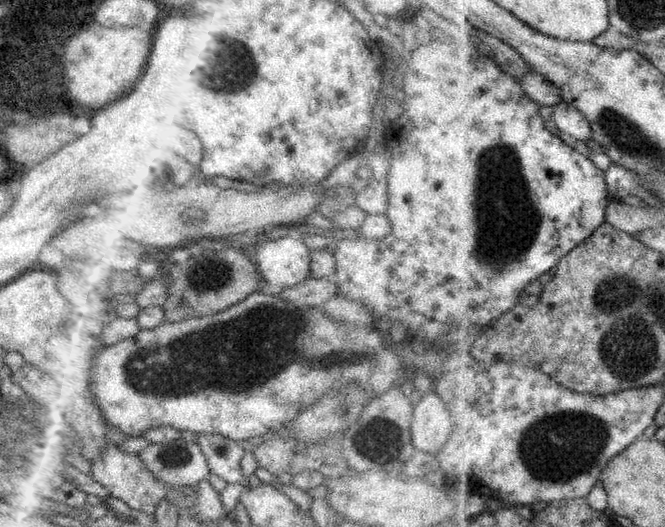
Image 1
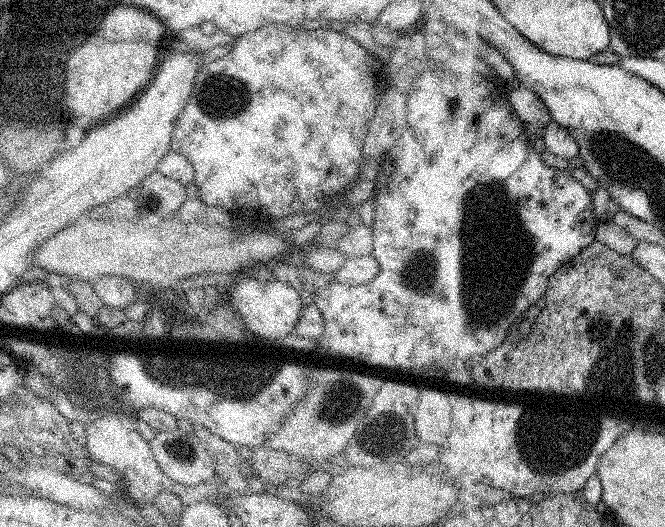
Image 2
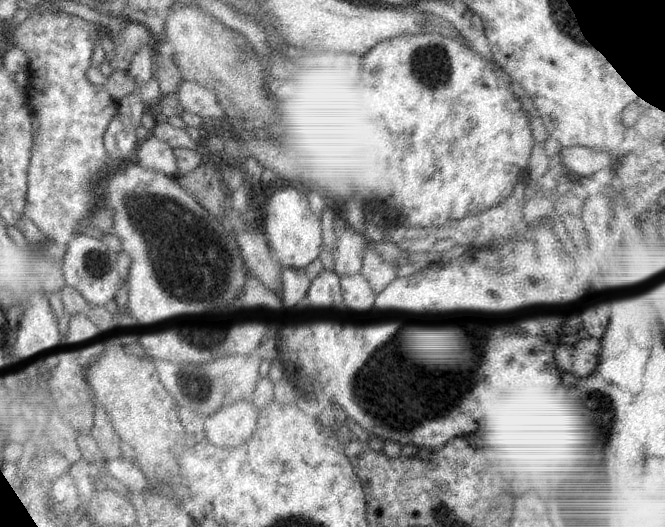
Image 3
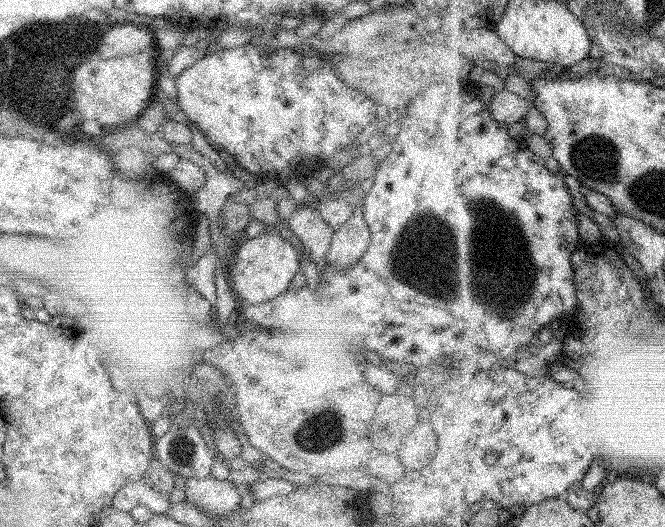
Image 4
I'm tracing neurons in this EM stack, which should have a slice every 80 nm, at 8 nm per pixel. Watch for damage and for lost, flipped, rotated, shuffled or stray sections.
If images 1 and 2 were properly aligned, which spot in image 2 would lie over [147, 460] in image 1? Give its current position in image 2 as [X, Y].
[150, 451]

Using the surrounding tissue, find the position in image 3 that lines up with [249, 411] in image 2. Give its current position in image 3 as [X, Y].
[164, 302]

